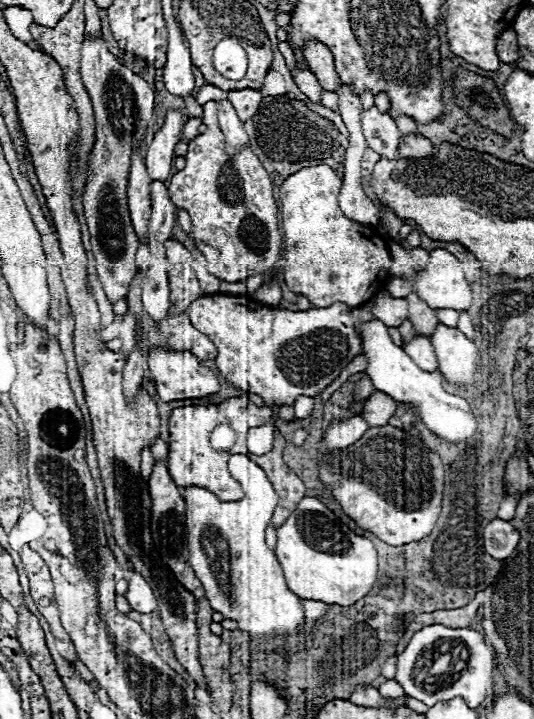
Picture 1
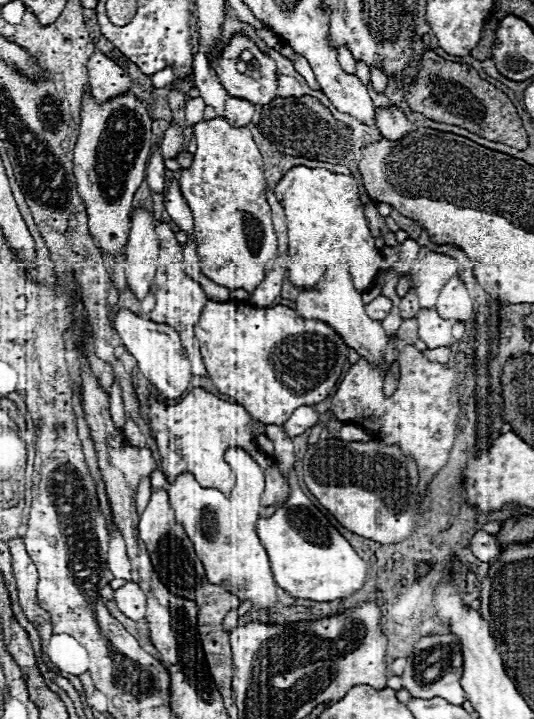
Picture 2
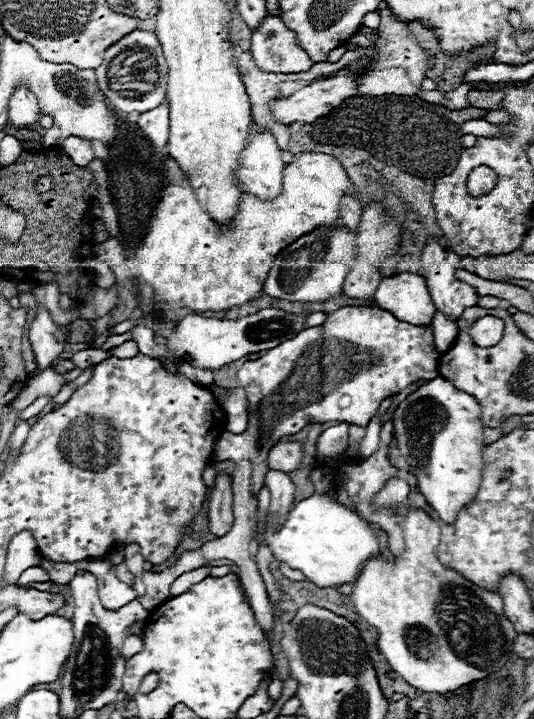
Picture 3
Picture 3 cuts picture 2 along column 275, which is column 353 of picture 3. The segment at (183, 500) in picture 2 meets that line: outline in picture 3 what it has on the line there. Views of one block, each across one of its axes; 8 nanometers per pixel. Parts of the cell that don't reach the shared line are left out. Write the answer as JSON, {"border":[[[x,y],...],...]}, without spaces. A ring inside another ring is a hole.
{"border":[[[390,478],[390,480],[386,482],[386,486],[374,496],[374,500],[372,500],[372,506],[374,506],[374,508],[392,508],[396,514],[400,514],[402,510],[406,510],[406,518],[404,518],[404,526],[402,526],[402,538],[404,538],[406,548],[404,548],[402,556],[392,556],[392,558],[388,558],[388,556],[380,554],[380,556],[376,556],[376,558],[370,558],[370,560],[360,568],[360,572],[358,572],[358,576],[356,576],[356,582],[352,582],[350,600],[352,600],[352,604],[354,604],[354,608],[356,608],[356,612],[358,612],[370,626],[374,626],[374,628],[378,630],[378,648],[380,648],[380,652],[386,656],[386,660],[388,660],[388,664],[392,666],[392,670],[398,672],[398,674],[400,674],[410,686],[414,686],[414,688],[420,688],[420,690],[424,690],[424,692],[438,692],[438,694],[444,694],[444,692],[456,690],[456,688],[460,688],[460,686],[464,686],[464,684],[470,684],[470,682],[474,682],[474,680],[480,680],[480,678],[484,678],[484,676],[488,676],[488,674],[500,670],[500,668],[508,662],[508,658],[510,658],[510,650],[512,650],[512,644],[514,644],[516,630],[514,630],[512,622],[510,622],[510,620],[506,618],[506,614],[504,614],[504,604],[502,604],[502,598],[498,596],[498,592],[484,590],[482,586],[478,586],[478,584],[474,584],[474,582],[470,582],[470,580],[466,580],[460,572],[450,570],[450,568],[446,568],[446,566],[442,566],[442,564],[438,562],[438,558],[434,556],[434,550],[436,550],[436,544],[440,542],[440,524],[438,524],[438,520],[430,518],[430,516],[426,514],[426,510],[422,510],[422,508],[408,508],[408,506],[406,506],[408,494],[410,494],[410,486],[408,486],[402,478]]]}

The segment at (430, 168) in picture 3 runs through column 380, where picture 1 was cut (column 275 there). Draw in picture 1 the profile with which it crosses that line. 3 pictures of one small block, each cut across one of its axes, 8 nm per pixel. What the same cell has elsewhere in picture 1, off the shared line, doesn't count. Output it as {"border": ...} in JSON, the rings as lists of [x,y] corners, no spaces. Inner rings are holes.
{"border":[[[266,96],[260,102],[256,116],[252,118],[258,134],[258,144],[272,160],[278,162],[302,162],[330,158],[338,150],[338,130],[334,124],[320,114],[306,108],[302,100],[288,96]]]}

